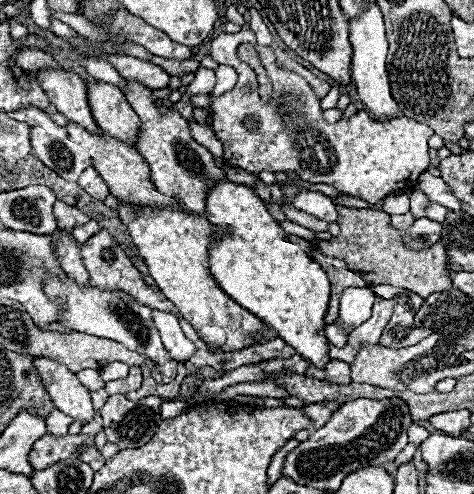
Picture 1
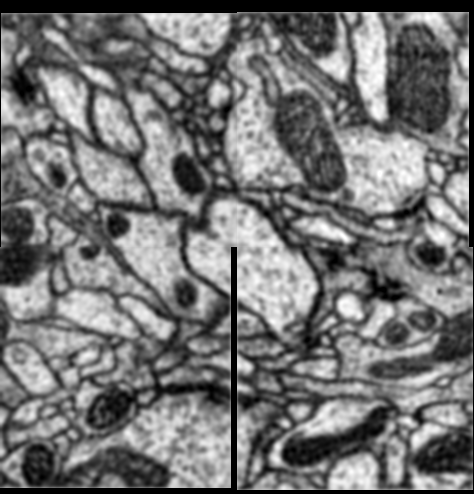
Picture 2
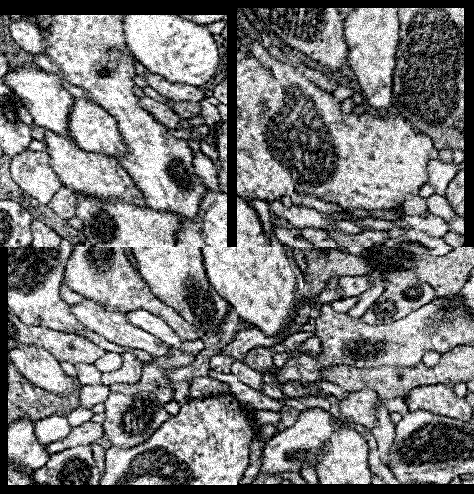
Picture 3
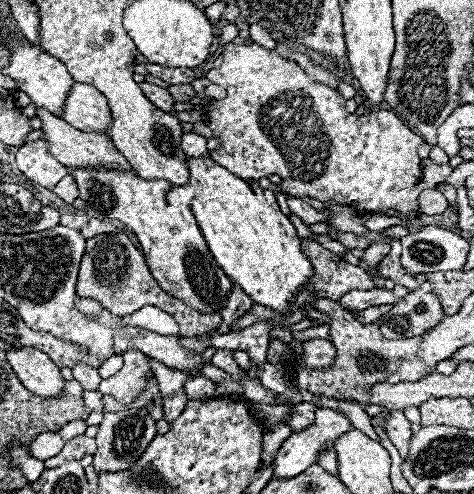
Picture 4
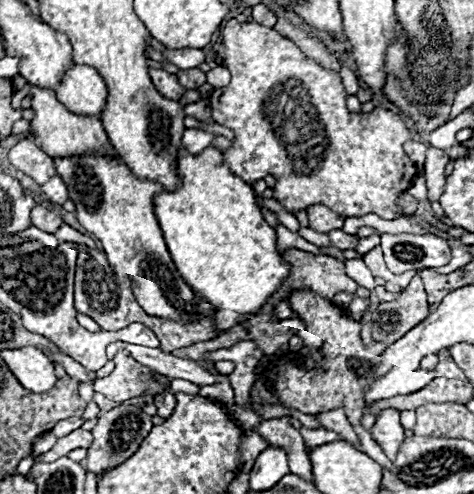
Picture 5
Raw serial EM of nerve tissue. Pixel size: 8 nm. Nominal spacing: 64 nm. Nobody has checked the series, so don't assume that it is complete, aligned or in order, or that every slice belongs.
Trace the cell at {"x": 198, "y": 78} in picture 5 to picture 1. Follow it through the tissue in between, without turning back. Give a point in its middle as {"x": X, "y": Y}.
{"x": 176, "y": 69}

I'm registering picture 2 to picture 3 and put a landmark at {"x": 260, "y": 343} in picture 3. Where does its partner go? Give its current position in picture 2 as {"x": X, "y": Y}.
{"x": 262, "y": 336}

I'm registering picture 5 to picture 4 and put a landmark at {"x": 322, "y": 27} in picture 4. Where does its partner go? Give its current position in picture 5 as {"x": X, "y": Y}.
{"x": 322, "y": 15}

